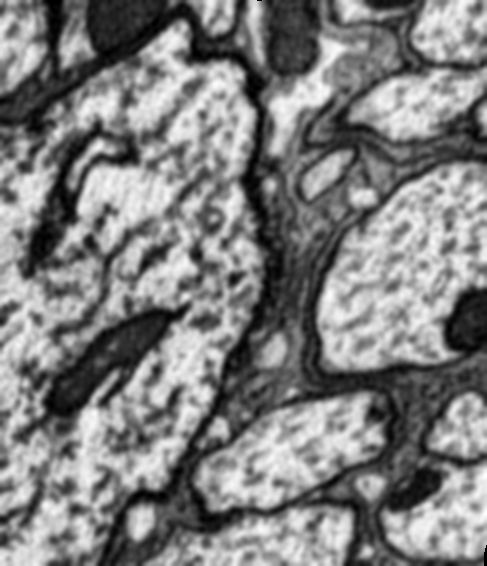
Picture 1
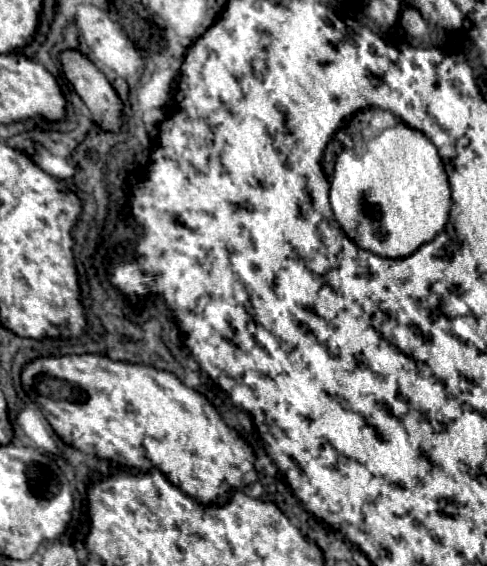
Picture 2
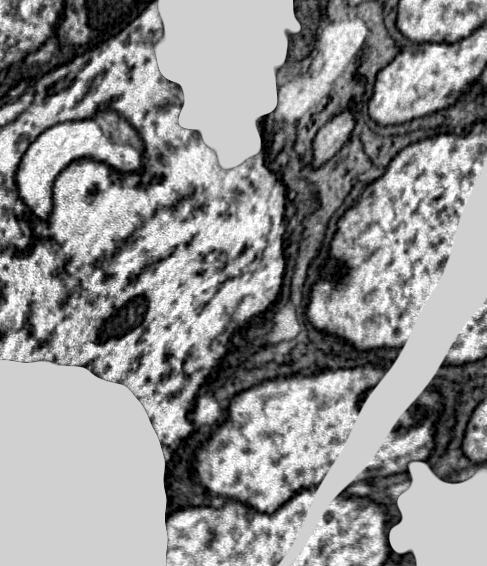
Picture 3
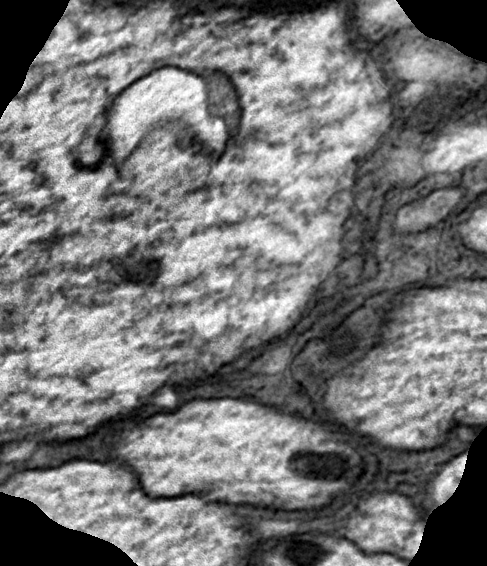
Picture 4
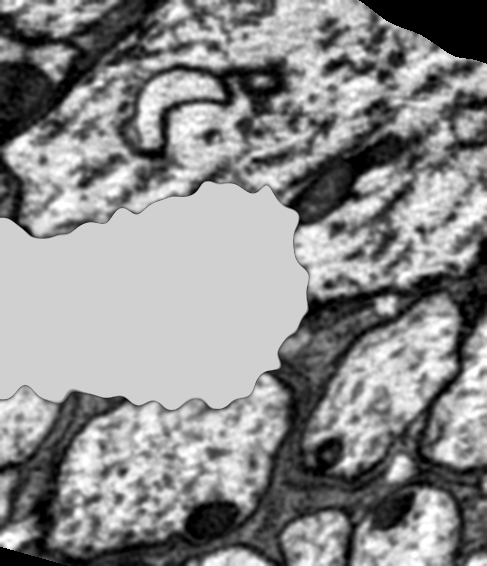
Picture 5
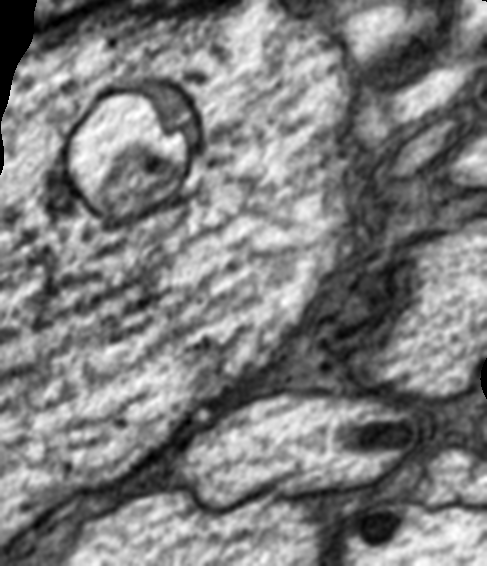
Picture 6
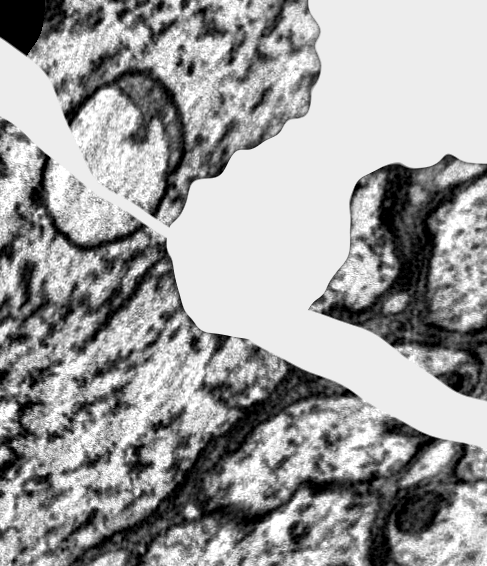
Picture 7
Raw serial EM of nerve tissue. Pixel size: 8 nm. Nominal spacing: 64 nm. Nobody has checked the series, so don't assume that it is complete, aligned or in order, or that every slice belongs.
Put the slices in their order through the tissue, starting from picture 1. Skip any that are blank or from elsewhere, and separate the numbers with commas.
1, 5, 3, 4, 6, 2, 7

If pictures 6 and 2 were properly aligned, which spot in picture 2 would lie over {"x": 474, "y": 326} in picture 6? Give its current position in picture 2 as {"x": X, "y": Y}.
{"x": 9, "y": 262}

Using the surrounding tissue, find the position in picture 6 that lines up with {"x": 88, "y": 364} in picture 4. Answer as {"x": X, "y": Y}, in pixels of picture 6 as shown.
{"x": 114, "y": 402}

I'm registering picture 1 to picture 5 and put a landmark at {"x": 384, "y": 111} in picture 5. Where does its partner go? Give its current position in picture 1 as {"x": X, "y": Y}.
{"x": 39, "y": 372}

